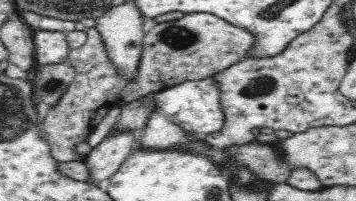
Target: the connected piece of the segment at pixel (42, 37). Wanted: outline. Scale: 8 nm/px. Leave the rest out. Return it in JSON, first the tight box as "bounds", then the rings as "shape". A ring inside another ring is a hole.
{"bounds":[33,29,71,66],"shape":[[[33,29],[35,46],[35,61],[38,66],[68,63],[71,48],[67,43],[67,33],[63,31],[48,31]]]}

